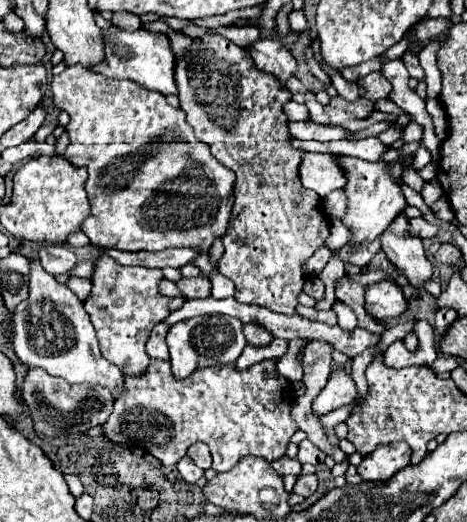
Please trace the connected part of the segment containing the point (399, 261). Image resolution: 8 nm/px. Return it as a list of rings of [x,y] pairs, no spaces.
[[[401,212],[391,222],[391,228],[385,230],[385,234],[381,236],[381,250],[417,290],[423,286],[425,280],[431,278],[433,266],[425,256],[421,238],[411,236],[409,216],[405,212]]]

